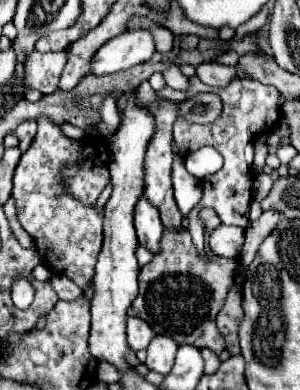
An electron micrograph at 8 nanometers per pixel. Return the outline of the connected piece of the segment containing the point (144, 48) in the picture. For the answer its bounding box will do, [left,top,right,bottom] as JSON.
[90,31,154,77]

